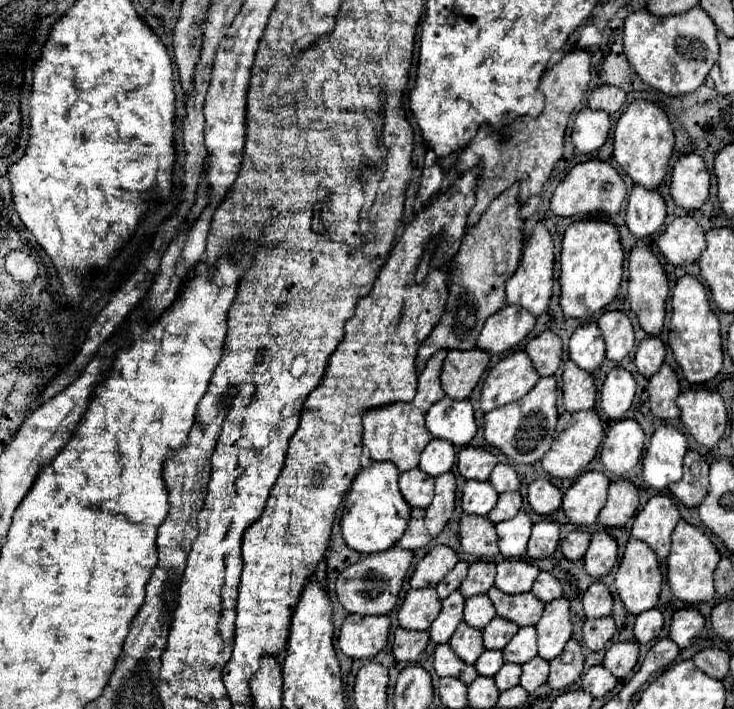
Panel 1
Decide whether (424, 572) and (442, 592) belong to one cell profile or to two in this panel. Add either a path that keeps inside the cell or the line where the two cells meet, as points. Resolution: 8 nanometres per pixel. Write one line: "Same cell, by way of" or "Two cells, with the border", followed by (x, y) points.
Two cells, with the border (435, 588), (447, 576), (447, 573), (450, 573), (453, 570), (453, 567), (457, 565), (459, 560)

